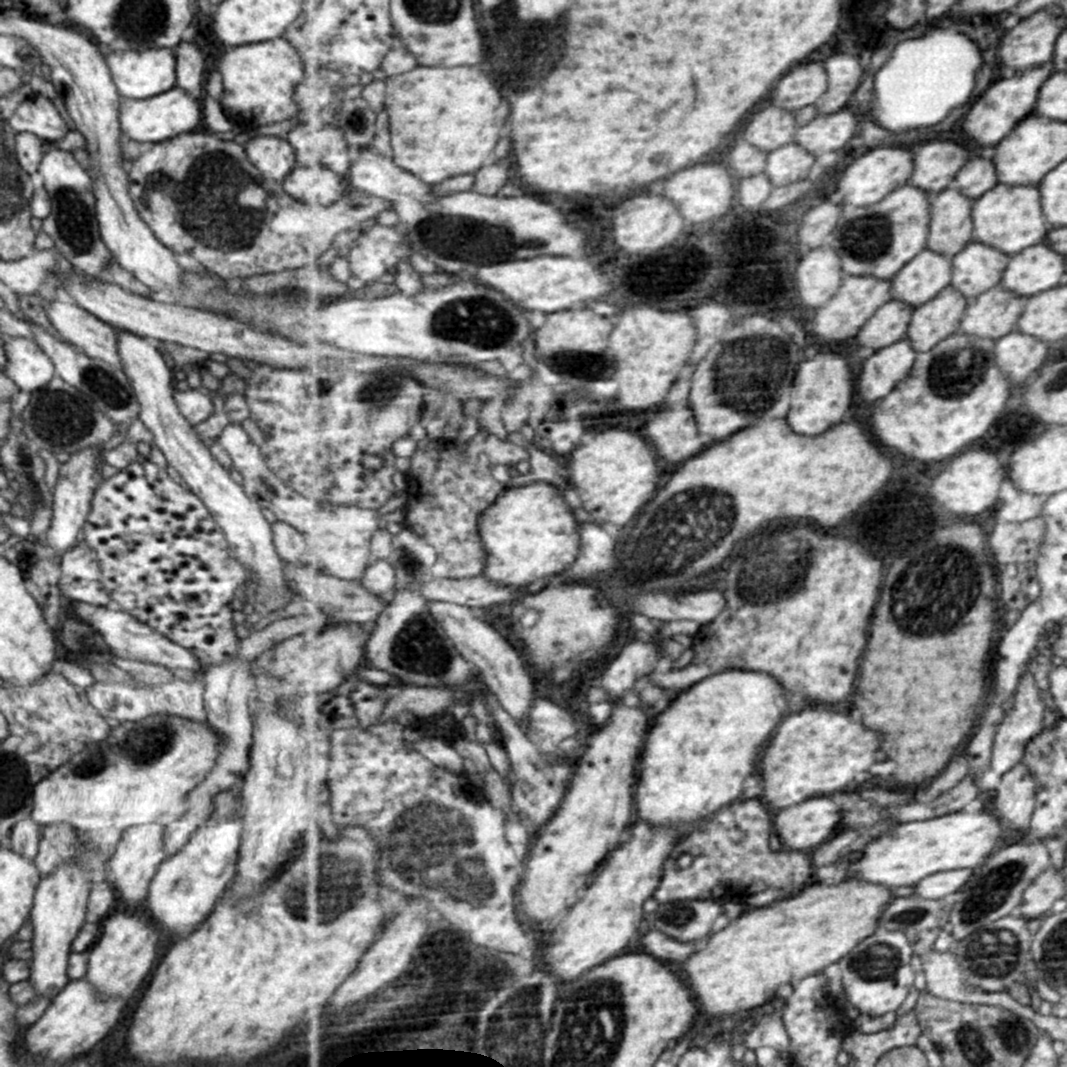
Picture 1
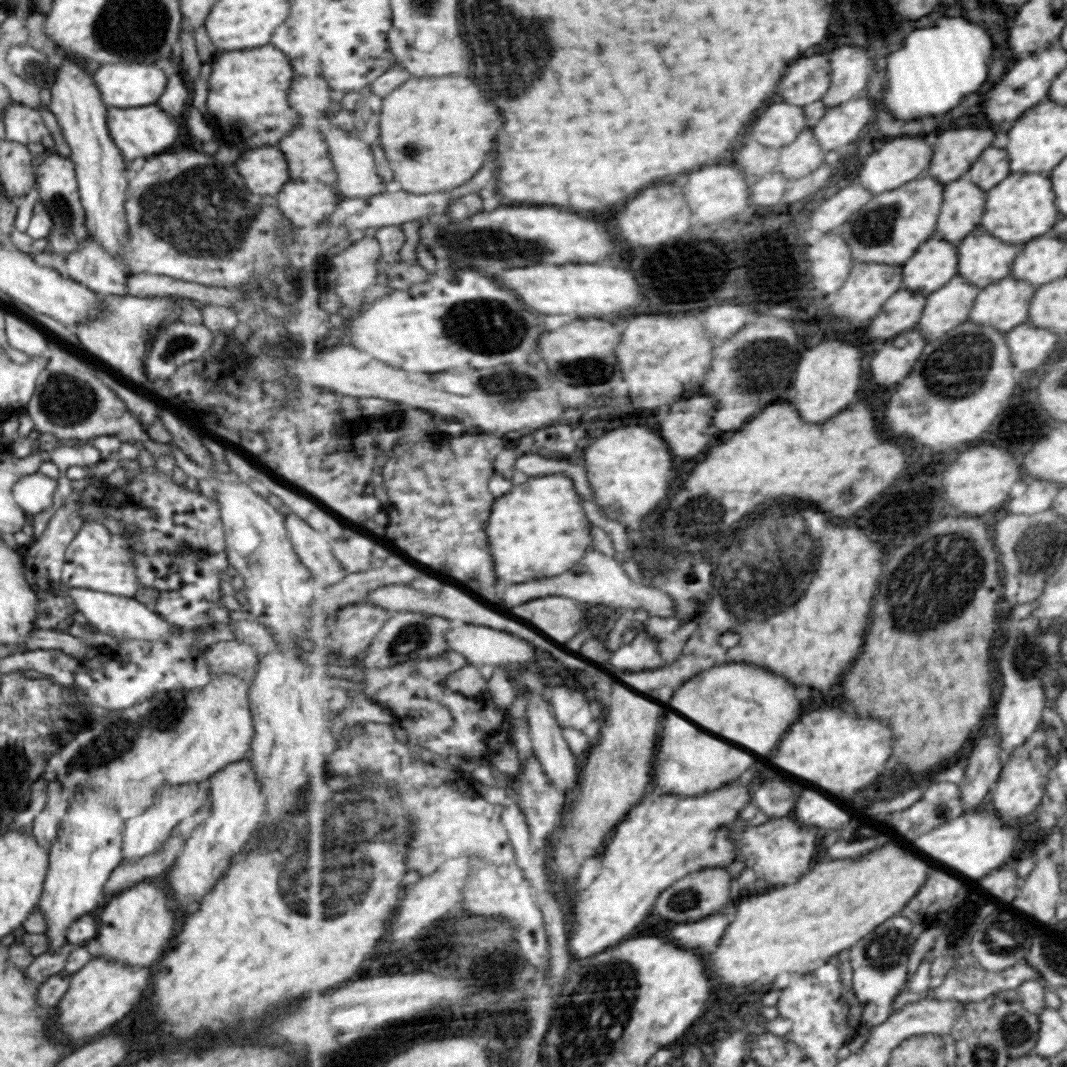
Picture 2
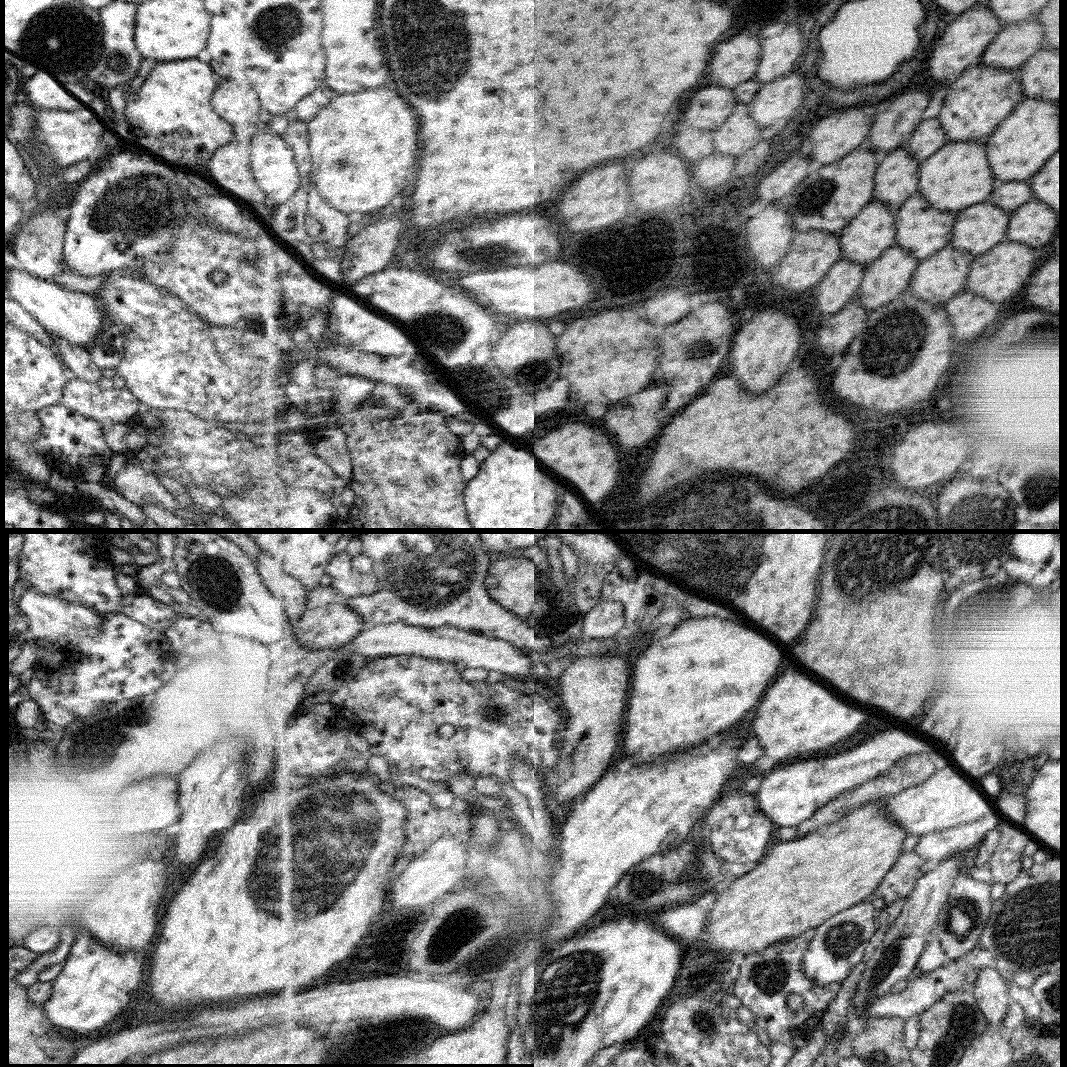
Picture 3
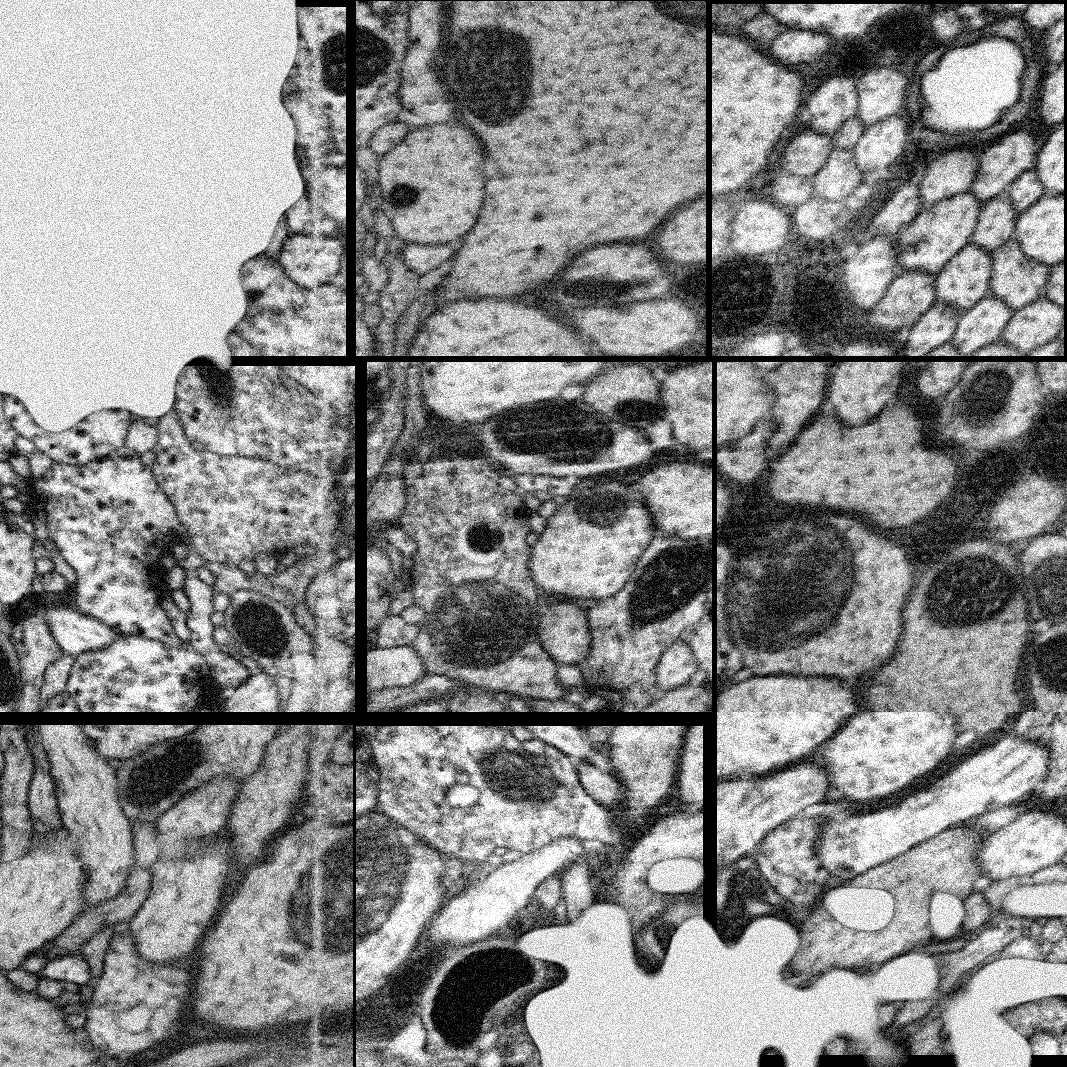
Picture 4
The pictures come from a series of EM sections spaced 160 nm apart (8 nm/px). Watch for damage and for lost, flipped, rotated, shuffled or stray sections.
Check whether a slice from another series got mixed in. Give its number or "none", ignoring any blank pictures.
none

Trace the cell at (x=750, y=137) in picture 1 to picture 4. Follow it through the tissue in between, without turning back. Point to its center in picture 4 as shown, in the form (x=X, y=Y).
(x=808, y=154)

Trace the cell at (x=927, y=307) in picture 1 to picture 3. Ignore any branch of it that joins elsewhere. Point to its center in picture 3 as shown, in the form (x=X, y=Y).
(x=891, y=276)

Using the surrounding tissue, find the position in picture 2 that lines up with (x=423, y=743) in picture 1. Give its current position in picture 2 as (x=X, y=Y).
(x=430, y=732)

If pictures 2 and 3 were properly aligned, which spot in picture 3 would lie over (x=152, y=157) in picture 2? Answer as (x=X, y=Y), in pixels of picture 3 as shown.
(x=102, y=152)

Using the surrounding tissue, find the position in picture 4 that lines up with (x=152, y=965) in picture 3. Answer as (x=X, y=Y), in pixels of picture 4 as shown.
(x=180, y=1004)

